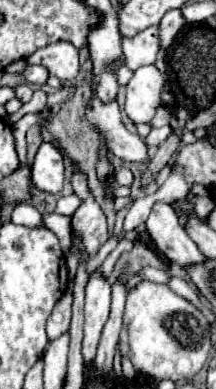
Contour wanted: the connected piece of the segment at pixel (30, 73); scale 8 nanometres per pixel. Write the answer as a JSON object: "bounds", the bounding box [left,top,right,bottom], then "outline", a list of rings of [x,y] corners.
{"bounds":[22,65,48,87],"outline":[[[40,65],[26,67],[26,69],[22,71],[22,77],[24,77],[26,83],[36,85],[36,87],[42,87],[42,85],[46,83],[46,79],[48,79],[48,69],[44,69],[44,67],[40,67]]]}

